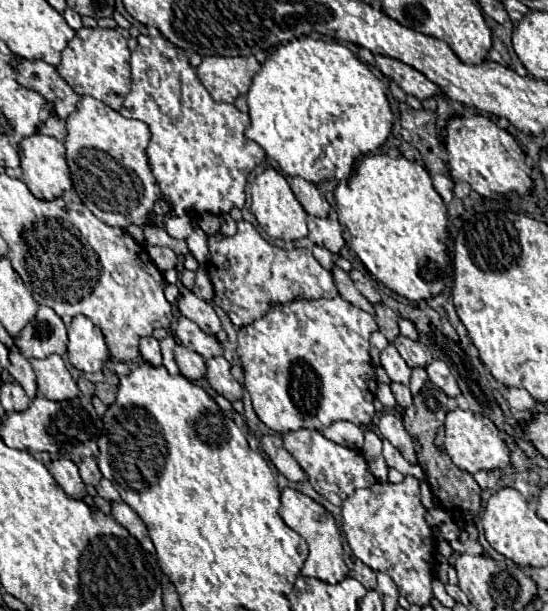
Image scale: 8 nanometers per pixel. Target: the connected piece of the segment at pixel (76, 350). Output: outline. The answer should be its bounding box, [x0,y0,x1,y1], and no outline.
[68,316,108,372]

